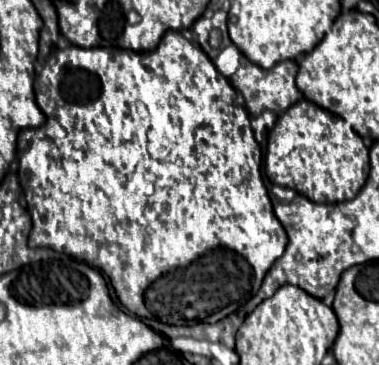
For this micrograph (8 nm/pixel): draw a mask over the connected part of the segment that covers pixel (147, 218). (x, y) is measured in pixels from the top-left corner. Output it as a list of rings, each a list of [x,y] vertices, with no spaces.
[[[168,30],[162,36],[162,42],[158,44],[158,48],[152,52],[132,52],[132,50],[130,52],[128,50],[112,52],[106,48],[68,46],[64,50],[54,52],[46,60],[42,72],[38,74],[38,78],[34,82],[34,90],[36,90],[36,100],[38,100],[40,110],[46,114],[46,122],[38,128],[22,130],[18,134],[18,160],[20,160],[18,178],[20,178],[22,190],[24,190],[24,198],[28,200],[28,212],[32,216],[32,234],[30,234],[32,248],[46,246],[56,252],[70,254],[70,256],[86,262],[92,268],[100,270],[102,274],[106,274],[110,278],[120,304],[126,306],[128,312],[132,312],[140,318],[152,318],[152,314],[144,306],[144,292],[158,276],[162,276],[170,270],[176,270],[180,266],[186,266],[186,264],[194,262],[198,256],[202,256],[204,252],[214,250],[214,248],[234,250],[236,254],[240,254],[246,260],[246,264],[250,264],[252,270],[246,272],[246,276],[244,276],[244,290],[228,290],[228,302],[224,300],[222,304],[218,304],[214,300],[216,314],[212,320],[220,320],[222,316],[238,310],[242,304],[246,304],[258,292],[266,272],[274,264],[274,260],[282,256],[282,252],[288,244],[288,236],[286,236],[282,224],[278,222],[278,218],[274,216],[272,202],[270,202],[266,186],[262,182],[262,174],[258,172],[258,166],[262,162],[262,152],[260,152],[258,142],[254,140],[254,132],[250,128],[250,116],[246,114],[246,108],[242,106],[242,102],[238,98],[238,92],[216,70],[212,60],[204,54],[204,50],[198,44],[186,40],[180,32]]]

